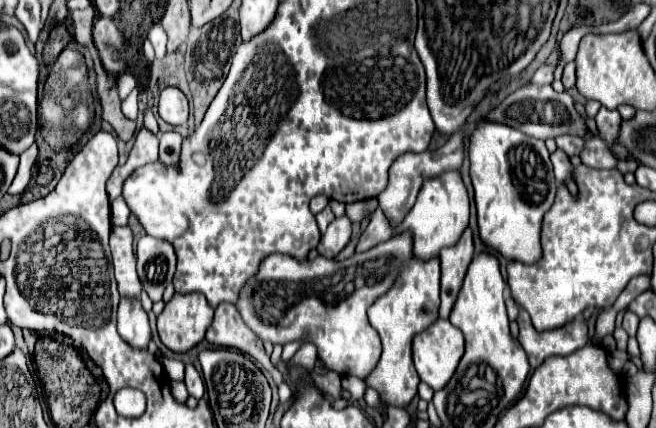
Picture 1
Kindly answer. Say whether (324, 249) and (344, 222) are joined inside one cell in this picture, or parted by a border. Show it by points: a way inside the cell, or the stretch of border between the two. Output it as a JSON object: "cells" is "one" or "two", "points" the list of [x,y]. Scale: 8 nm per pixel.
{"cells":"one","points":[[337,247]]}

